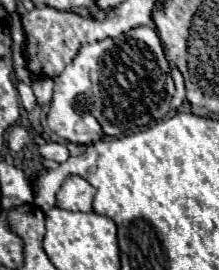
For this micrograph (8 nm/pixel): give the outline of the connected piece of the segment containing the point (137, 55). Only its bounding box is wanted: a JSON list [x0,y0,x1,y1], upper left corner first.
[48,26,174,144]

